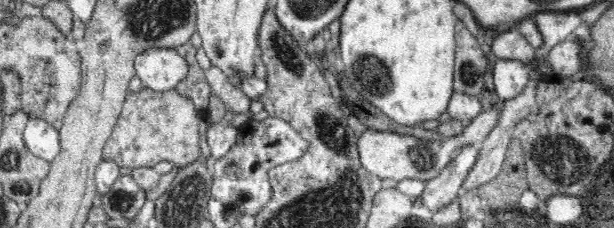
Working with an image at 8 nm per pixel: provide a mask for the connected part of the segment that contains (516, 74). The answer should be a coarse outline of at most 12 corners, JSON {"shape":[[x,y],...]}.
{"shape":[[497,59],[493,68],[496,103],[521,94],[530,64]]}

